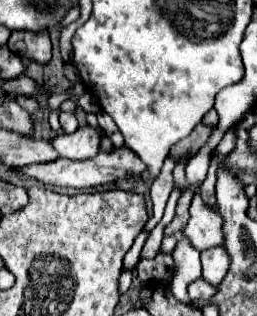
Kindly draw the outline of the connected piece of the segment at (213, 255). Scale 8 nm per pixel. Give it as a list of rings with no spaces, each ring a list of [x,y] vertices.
[[[214,246],[214,248],[202,250],[200,258],[202,258],[202,278],[212,286],[218,286],[228,272],[228,264],[230,264],[228,254],[224,252],[222,246]]]

